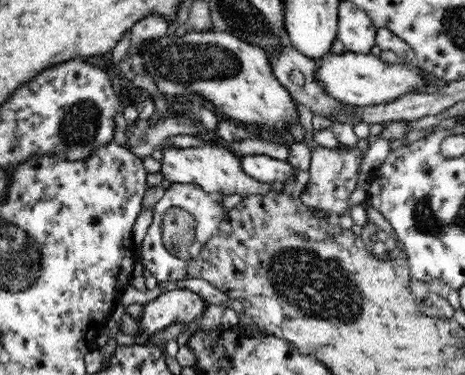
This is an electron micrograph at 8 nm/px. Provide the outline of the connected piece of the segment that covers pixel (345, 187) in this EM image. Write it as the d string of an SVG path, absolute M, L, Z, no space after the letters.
M342 144L337 150L324 146L311 149L309 173L310 178L305 190L299 199L305 206L320 211L332 211L334 215L342 215L348 209L348 199L356 189L357 174L362 165L364 153L358 146L345 146Z

